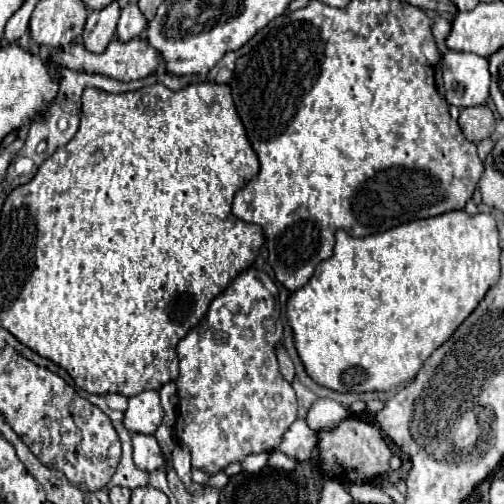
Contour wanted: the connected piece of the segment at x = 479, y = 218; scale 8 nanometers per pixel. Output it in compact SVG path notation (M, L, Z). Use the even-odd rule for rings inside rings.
M449 211L431 219L419 219L419 221L411 221L405 225L399 225L395 229L389 229L385 233L375 233L369 237L351 237L347 235L343 229L339 229L335 233L335 253L333 257L321 261L315 267L313 277L297 291L291 293L291 297L287 299L287 323L293 329L293 337L295 337L295 349L299 353L299 359L307 371L307 375L321 387L333 389L337 393L365 393L365 391L391 391L397 389L403 383L409 383L417 371L423 367L423 363L431 357L431 353L443 345L453 333L455 329L471 315L471 311L477 307L477 303L485 297L485 293L489 291L489 287L493 287L499 279L499 235L497 235L497 225L491 213L477 213L475 217L467 215L465 211Z

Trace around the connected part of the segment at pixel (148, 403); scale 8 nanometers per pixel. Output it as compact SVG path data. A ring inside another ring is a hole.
M143 391L129 397L129 405L123 415L123 425L131 433L149 433L153 435L163 421L163 407L157 391Z

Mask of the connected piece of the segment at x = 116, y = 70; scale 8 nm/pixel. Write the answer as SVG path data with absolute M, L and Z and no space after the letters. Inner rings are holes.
M137 37L129 43L121 43L117 39L113 39L109 43L109 47L95 55L91 51L87 51L81 43L69 47L69 49L61 49L59 53L53 55L53 61L59 65L59 67L69 67L69 69L79 69L79 71L87 71L87 73L101 73L101 75L107 75L107 77L113 77L113 79L119 79L119 81L135 81L135 79L143 79L147 75L151 75L161 63L161 53L155 49L155 47L149 47L149 43L145 43L143 37Z

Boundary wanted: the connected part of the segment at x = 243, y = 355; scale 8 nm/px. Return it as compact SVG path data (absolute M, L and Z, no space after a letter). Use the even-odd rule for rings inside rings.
M255 267L245 269L209 307L205 319L177 343L179 377L177 397L179 415L175 437L189 447L193 467L205 473L217 473L235 461L243 461L249 453L265 453L277 449L283 433L297 419L297 399L293 387L283 379L277 367L275 345L283 339L281 309L277 303L277 287L271 277Z

